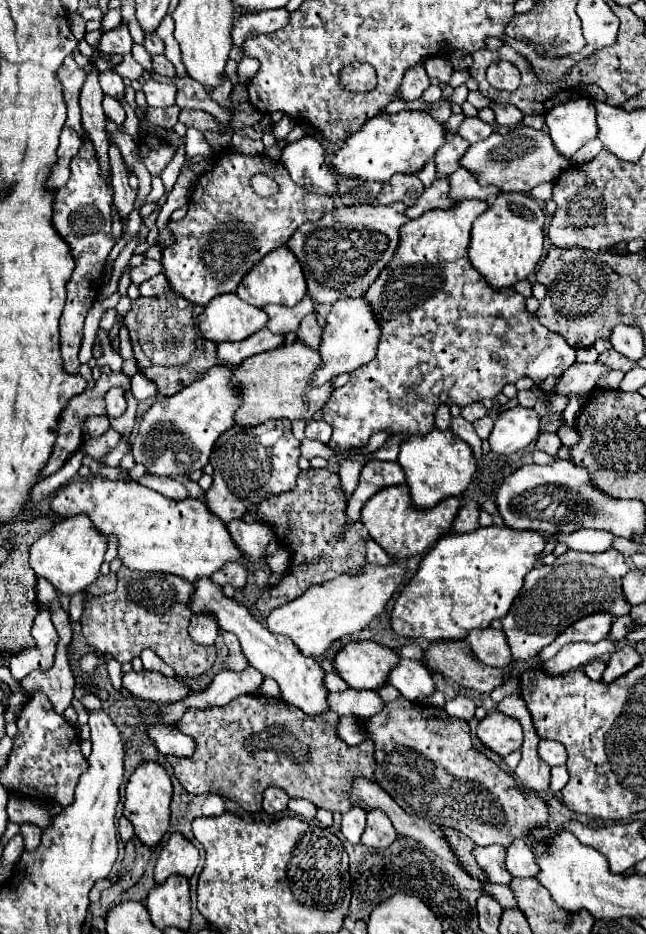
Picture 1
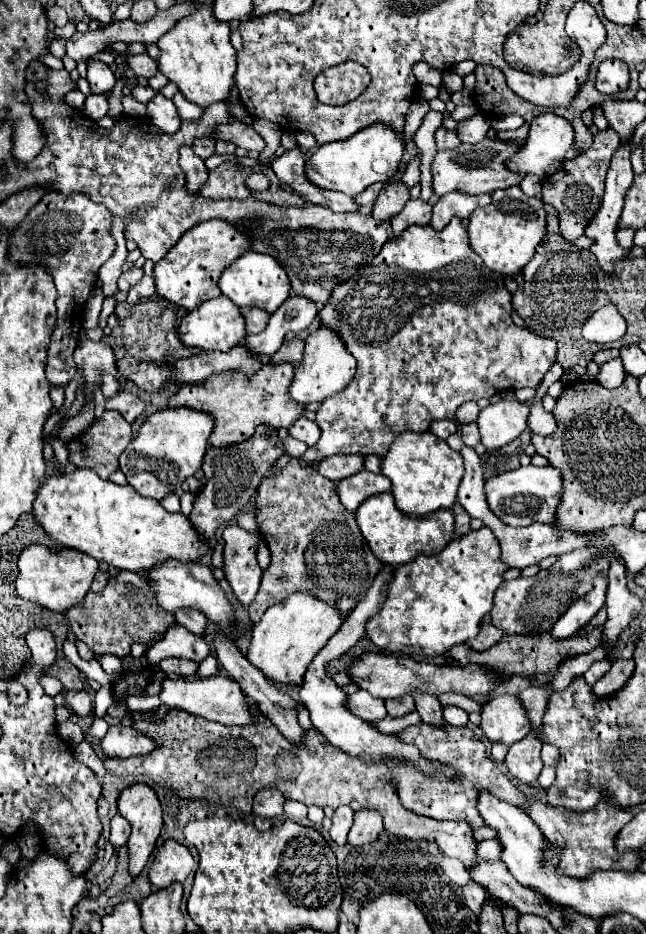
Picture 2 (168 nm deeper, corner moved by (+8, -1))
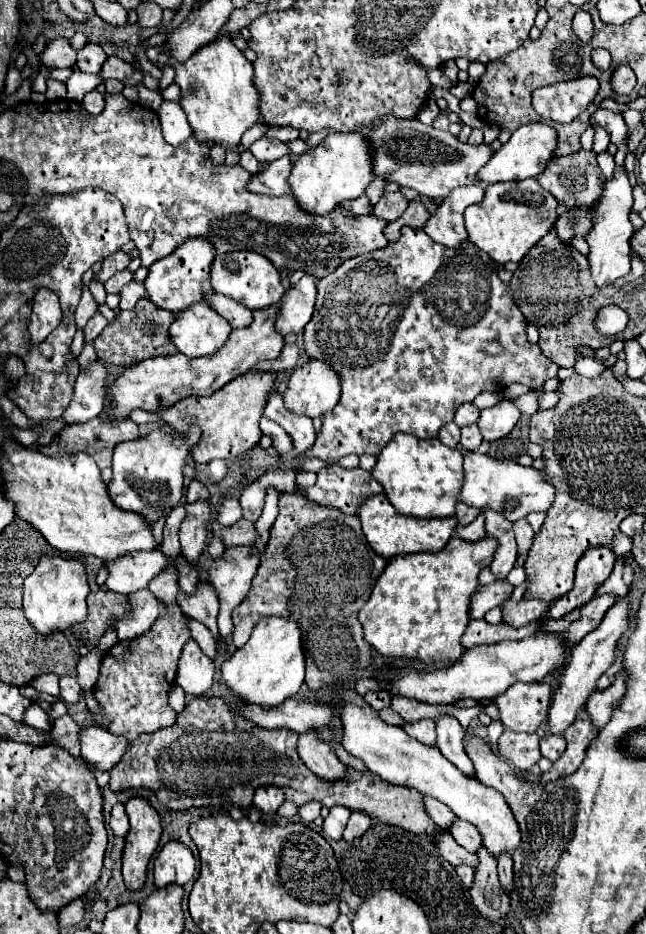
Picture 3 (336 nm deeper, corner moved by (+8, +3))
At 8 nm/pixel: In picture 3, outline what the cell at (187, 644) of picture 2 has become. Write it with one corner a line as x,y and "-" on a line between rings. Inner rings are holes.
189,640
189,644
183,648
183,656
179,658
177,686
181,686
185,694
201,696
213,686
213,674
213,660
203,654
195,640

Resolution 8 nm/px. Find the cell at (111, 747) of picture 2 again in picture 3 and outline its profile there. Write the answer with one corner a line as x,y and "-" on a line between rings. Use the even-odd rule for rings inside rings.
89,726
81,730
81,758
95,770
109,772
121,760
127,742
111,736
103,726

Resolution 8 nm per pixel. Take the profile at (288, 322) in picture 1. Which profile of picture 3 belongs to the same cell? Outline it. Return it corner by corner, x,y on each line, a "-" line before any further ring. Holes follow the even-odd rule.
205,292
203,294
203,302
207,302
209,308
213,308
219,316
223,316
231,328
245,328
247,324
251,324
251,316
253,312
249,308
245,308
243,304
219,294
219,292

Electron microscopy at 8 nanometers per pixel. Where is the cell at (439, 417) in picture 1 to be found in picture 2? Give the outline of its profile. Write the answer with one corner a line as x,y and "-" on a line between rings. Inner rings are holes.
435,420
435,422
431,424
431,432
433,432
435,436
439,436
439,438
445,440
449,434
455,434
455,432
457,432
457,426
455,426
453,420

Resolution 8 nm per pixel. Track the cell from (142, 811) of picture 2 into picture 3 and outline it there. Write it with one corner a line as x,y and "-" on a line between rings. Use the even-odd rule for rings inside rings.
131,798
125,810
131,820
131,830
123,848
123,880
129,890
141,890
147,864
159,846
161,824
155,808
143,798

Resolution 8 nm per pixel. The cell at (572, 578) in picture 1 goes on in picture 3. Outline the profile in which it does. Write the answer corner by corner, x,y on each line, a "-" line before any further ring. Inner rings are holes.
509,598
503,604
503,620
509,626
519,628
519,626
525,626
529,622
539,620
547,610
549,610
549,604
541,602
541,600
519,600
519,602
513,602

